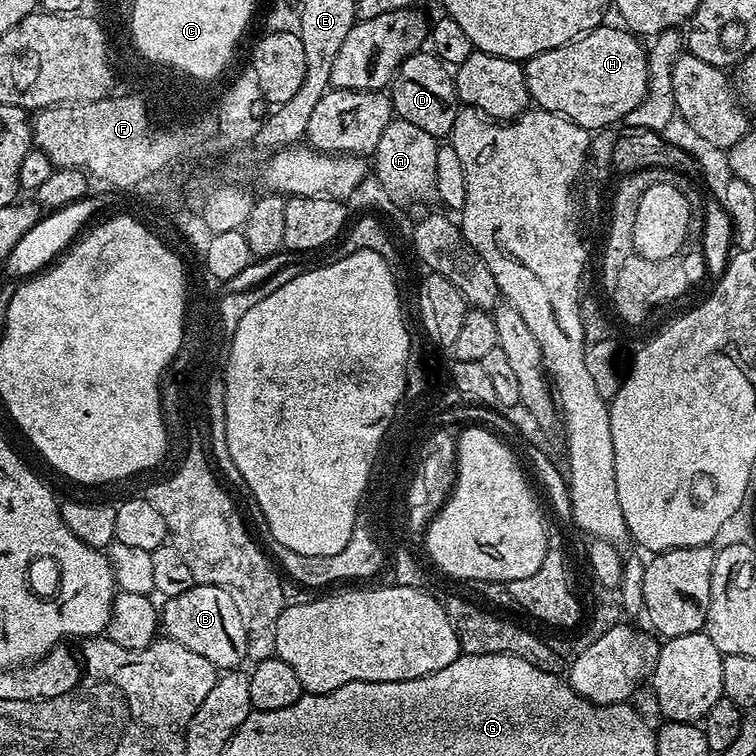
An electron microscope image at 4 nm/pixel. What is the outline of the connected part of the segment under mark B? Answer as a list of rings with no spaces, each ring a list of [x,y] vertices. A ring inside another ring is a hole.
[[[197,584],[183,594],[167,597],[162,604],[162,628],[171,639],[182,642],[194,654],[202,654],[202,658],[214,665],[218,670],[236,670],[245,663],[248,655],[248,639],[246,638],[246,626],[242,626],[242,614],[238,614],[238,606],[234,606],[234,598],[226,590],[209,584]]]

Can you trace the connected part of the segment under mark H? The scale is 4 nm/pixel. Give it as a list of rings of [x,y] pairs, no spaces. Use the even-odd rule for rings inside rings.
[[[608,27],[595,28],[578,40],[523,61],[528,98],[535,107],[557,112],[589,130],[608,130],[642,102],[648,92],[645,45],[627,27]]]

